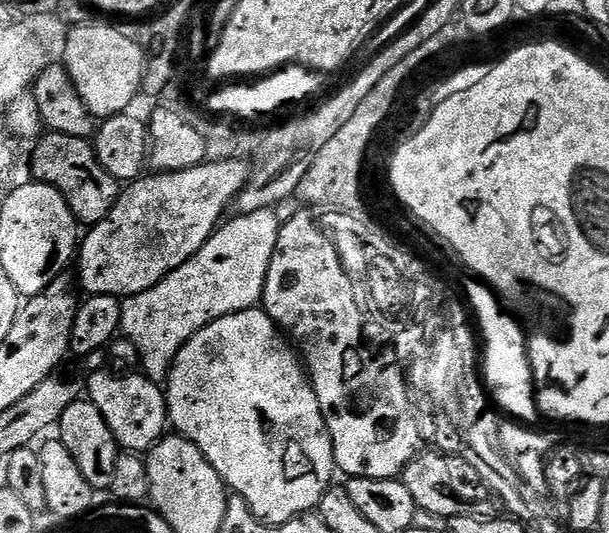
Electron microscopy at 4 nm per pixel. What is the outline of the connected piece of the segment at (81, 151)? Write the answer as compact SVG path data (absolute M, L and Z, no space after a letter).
M53 131L45 134L36 145L36 152L32 155L31 178L58 189L81 224L98 224L112 212L118 198L118 181L106 173L102 161L98 161L95 146L89 140Z

